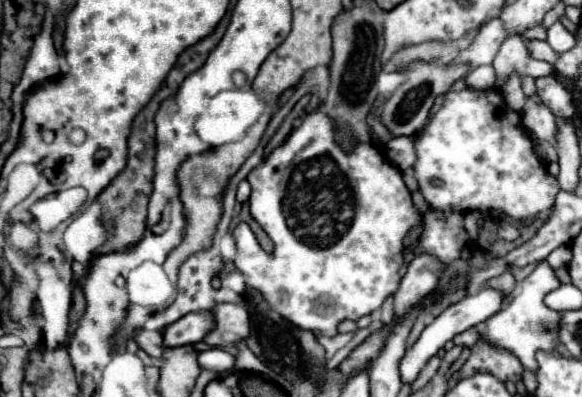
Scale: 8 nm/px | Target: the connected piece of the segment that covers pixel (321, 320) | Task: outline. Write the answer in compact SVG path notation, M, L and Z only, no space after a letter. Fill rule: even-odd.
M323 112L311 114L311 128L319 130L321 126L323 132L295 154L283 174L279 174L277 152L263 162L261 172L253 170L249 174L253 186L249 196L251 216L273 240L273 254L267 254L259 246L249 224L239 222L233 230L237 244L233 264L245 276L245 282L259 290L267 304L285 320L303 330L335 336L339 322L359 320L361 316L375 312L387 296L397 292L401 280L399 268L403 264L403 238L421 222L421 214L411 200L411 192L405 186L399 168L389 164L379 148L359 144L351 152L343 152L335 142L331 120Z

